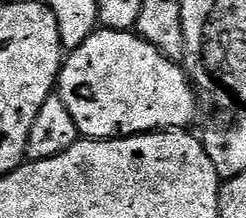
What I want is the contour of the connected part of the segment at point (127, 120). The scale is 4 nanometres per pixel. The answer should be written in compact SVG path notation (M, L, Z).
M103 28L85 38L81 46L70 49L59 69L57 94L65 102L69 114L73 114L80 137L88 140L119 140L123 136L142 136L145 132L187 130L195 120L197 93L187 73L134 31L114 32L111 28Z

